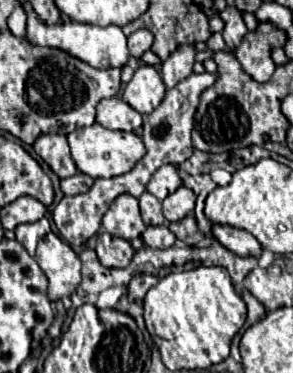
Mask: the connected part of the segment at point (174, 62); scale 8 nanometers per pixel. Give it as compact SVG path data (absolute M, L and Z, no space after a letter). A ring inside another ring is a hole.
M194 44L178 46L178 48L170 54L170 58L162 64L162 80L164 80L166 88L172 88L174 84L178 84L180 80L184 80L186 76L192 74L194 56L196 56Z

